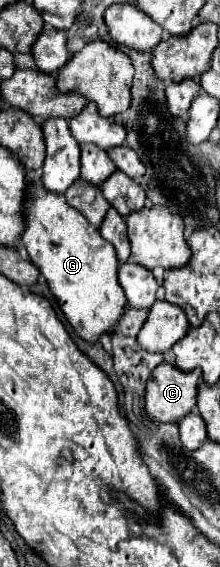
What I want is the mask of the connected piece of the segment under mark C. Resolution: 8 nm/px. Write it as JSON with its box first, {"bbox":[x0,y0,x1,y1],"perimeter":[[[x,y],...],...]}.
{"bbox":[146,362,200,422],"perimeter":[[[162,362],[146,384],[146,414],[156,422],[176,422],[196,404],[200,370],[182,372],[174,364]]]}

